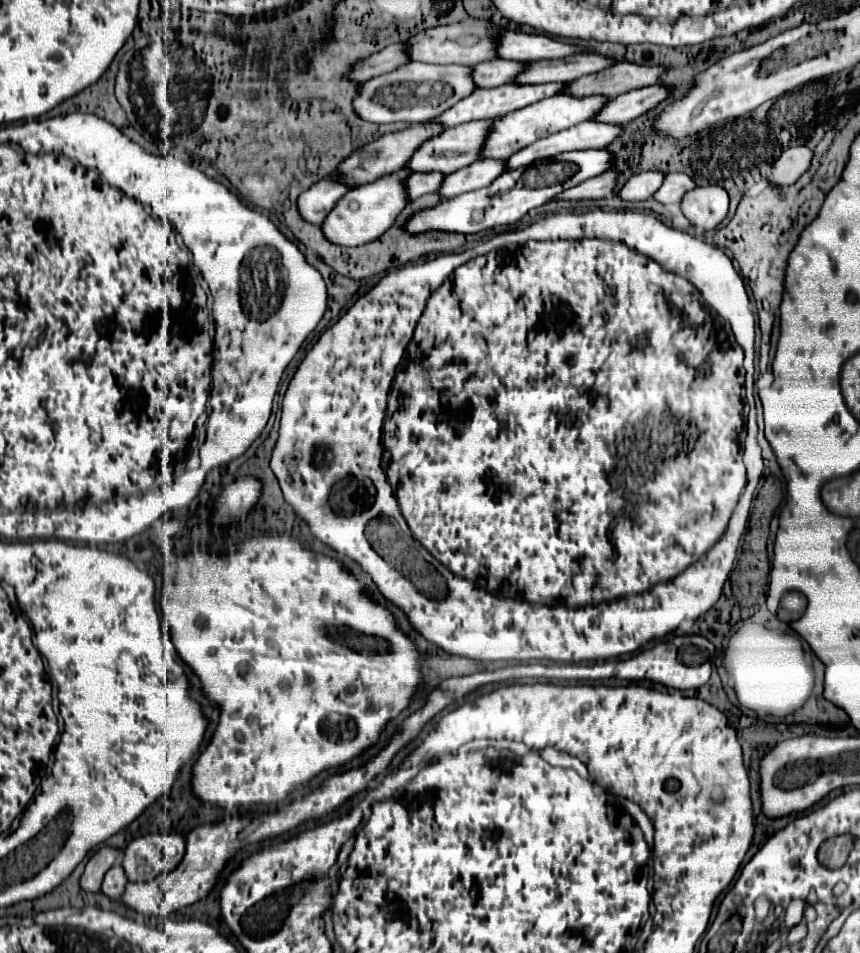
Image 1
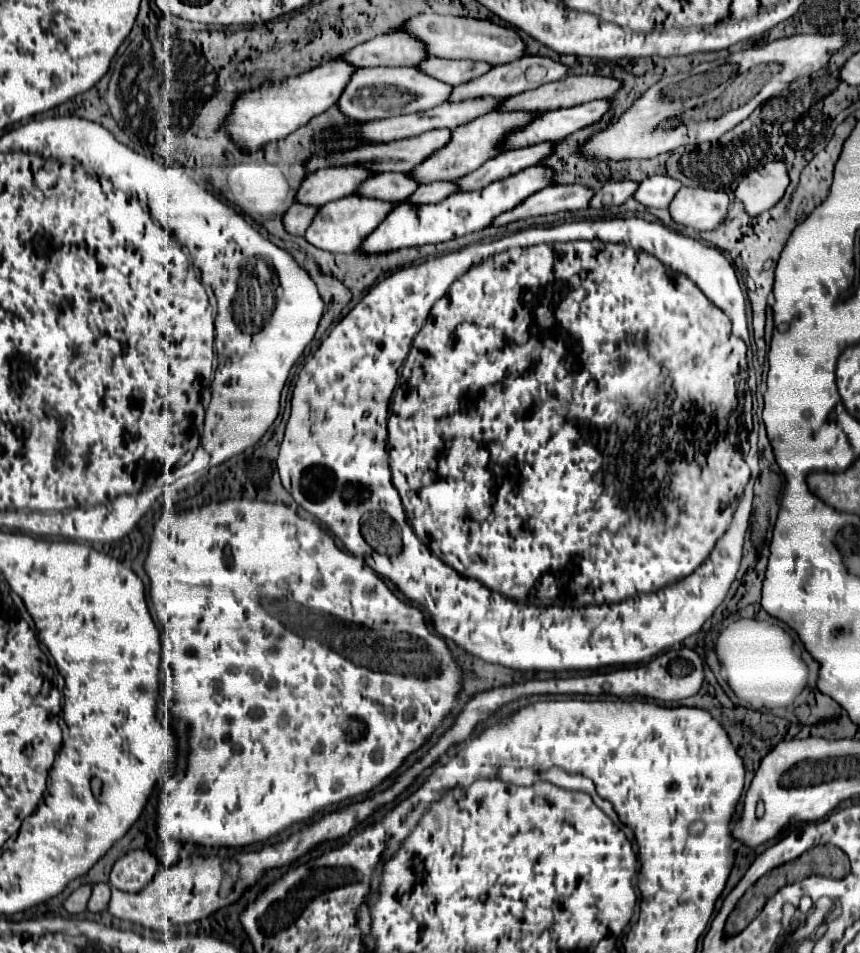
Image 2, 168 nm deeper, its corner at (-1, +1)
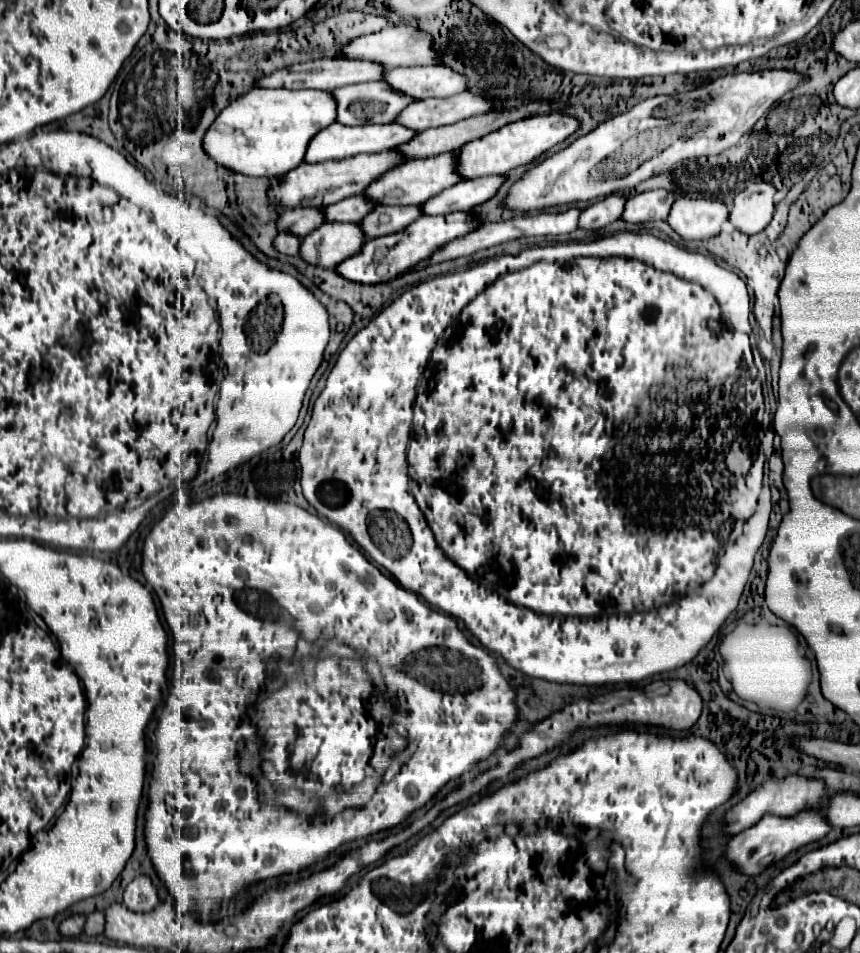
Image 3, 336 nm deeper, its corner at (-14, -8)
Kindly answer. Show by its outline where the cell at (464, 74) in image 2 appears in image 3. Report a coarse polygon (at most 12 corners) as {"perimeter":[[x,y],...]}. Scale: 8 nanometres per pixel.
{"perimeter":[[444,66],[386,68],[396,92],[444,98],[464,92],[464,78]]}

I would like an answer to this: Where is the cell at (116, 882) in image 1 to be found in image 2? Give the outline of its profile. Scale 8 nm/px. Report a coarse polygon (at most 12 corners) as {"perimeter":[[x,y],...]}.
{"perimeter":[[97,883],[87,909],[105,911],[111,899],[111,885]]}

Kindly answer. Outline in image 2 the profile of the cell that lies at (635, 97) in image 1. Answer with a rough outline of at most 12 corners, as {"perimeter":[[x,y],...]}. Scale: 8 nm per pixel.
{"perimeter":[[611,101],[539,115],[513,131],[503,149],[567,135],[599,123]]}

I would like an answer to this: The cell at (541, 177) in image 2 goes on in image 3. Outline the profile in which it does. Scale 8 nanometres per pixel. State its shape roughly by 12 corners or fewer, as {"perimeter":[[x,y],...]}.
{"perimeter":[[468,212],[420,216],[366,240],[334,270],[358,284],[390,282],[476,228]]}

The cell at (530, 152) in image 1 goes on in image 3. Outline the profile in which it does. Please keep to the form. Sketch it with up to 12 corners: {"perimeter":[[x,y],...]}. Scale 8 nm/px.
{"perimeter":[[504,176],[460,180],[420,206],[426,216],[470,210]]}

